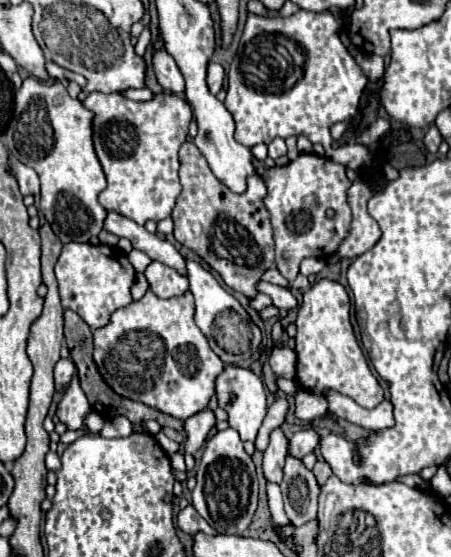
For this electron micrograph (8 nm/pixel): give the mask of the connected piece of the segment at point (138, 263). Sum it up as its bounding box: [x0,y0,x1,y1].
[126,249,152,273]

